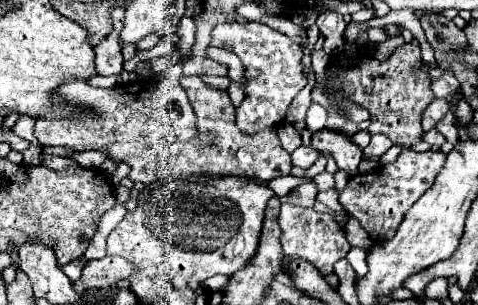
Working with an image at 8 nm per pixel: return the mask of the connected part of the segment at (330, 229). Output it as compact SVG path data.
M281 204L279 214L279 226L281 226L281 244L283 244L283 266L285 258L305 258L307 262L313 262L313 266L321 268L321 274L331 274L333 264L347 256L351 250L345 232L341 230L341 224L335 220L333 214L317 212L317 210L303 210L301 206Z

